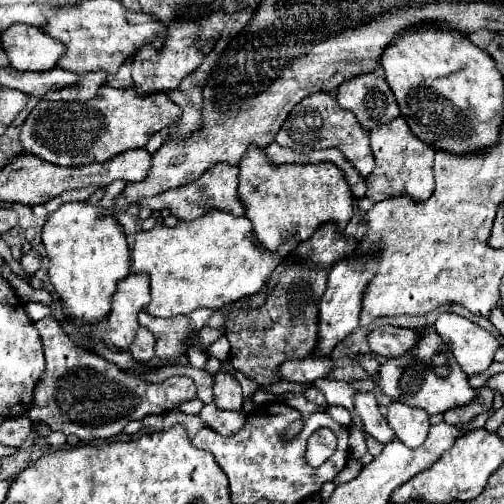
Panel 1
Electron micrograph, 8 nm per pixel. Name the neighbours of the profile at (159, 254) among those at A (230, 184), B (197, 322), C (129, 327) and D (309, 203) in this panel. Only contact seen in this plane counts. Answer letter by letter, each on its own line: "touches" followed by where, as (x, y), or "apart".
A: touches (212, 210)
B: touches (201, 308)
C: touches (149, 285)
D: touches (280, 246)

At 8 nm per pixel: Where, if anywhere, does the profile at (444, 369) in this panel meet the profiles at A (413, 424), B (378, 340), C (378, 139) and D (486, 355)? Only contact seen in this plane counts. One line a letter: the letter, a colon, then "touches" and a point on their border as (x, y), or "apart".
A: touches (413, 407)
B: touches (410, 350)
C: apart
D: touches (450, 351)

